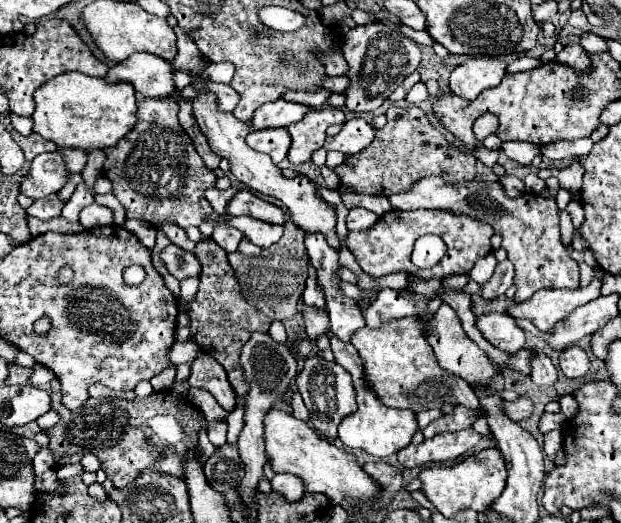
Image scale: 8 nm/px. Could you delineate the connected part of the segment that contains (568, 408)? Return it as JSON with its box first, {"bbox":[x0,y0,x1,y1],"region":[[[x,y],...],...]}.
{"bbox":[559,395,577,419],"region":[[[563,395],[559,403],[561,403],[563,415],[565,415],[567,419],[573,419],[575,413],[577,413],[577,401],[575,401],[575,397],[573,397],[573,395]]]}

